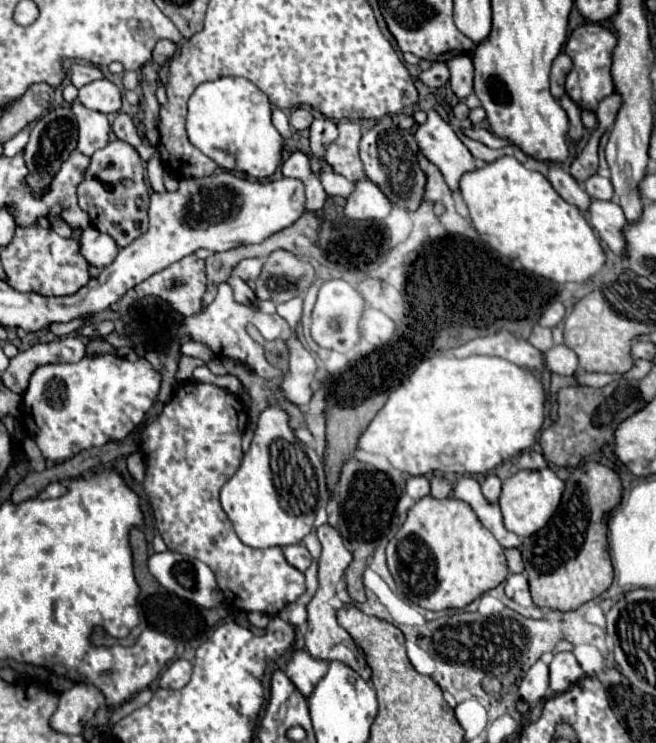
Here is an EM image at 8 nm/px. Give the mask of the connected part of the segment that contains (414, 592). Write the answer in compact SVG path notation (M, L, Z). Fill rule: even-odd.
M431 495L419 499L407 513L405 523L397 531L389 551L387 567L399 587L399 591L415 605L443 611L443 609L465 609L473 599L483 595L489 589L495 589L505 581L509 569L503 555L503 547L497 545L497 539L477 521L477 515L469 505L457 499L433 499Z

